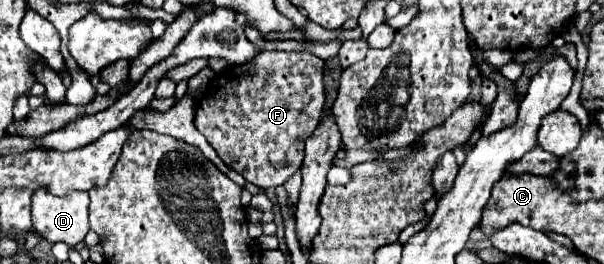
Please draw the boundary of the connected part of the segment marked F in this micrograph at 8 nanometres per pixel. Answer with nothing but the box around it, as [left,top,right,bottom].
[194,50,326,190]

